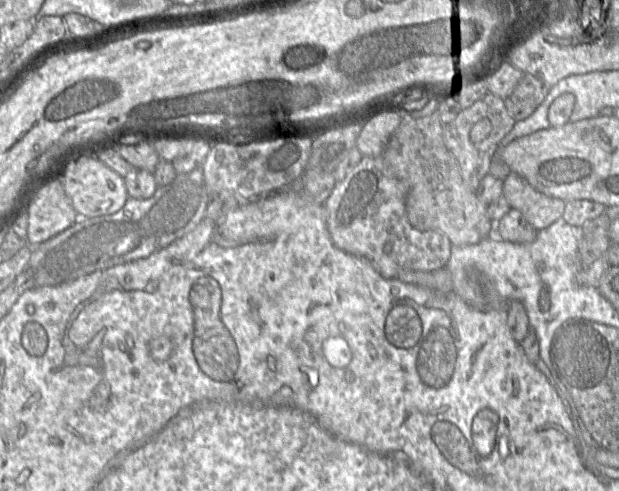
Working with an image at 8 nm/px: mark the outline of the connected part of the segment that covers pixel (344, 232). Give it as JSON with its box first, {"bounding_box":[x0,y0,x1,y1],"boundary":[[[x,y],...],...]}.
{"bounding_box":[324,155,452,279],"boundary":[[[382,155],[363,156],[346,177],[337,182],[324,203],[327,228],[334,245],[367,259],[386,279],[396,278],[401,269],[433,271],[444,267],[452,244],[437,230],[414,228],[406,214],[408,186],[388,170]]]}

